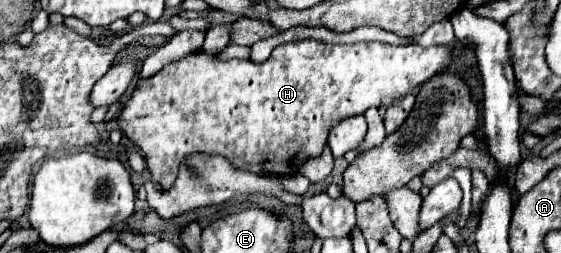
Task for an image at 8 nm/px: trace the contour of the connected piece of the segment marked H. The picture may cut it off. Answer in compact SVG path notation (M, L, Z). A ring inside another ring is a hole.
M290 42L274 48L270 58L262 64L256 64L248 58L220 60L218 56L198 50L184 56L180 62L166 64L152 78L140 80L118 116L118 126L142 150L148 170L162 190L172 188L182 158L194 152L224 156L234 168L254 174L292 176L308 158L322 154L328 142L328 130L332 130L332 126L344 118L364 114L368 108L380 108L398 102L416 86L438 74L450 62L450 58L452 50L446 46L390 46L382 42Z

